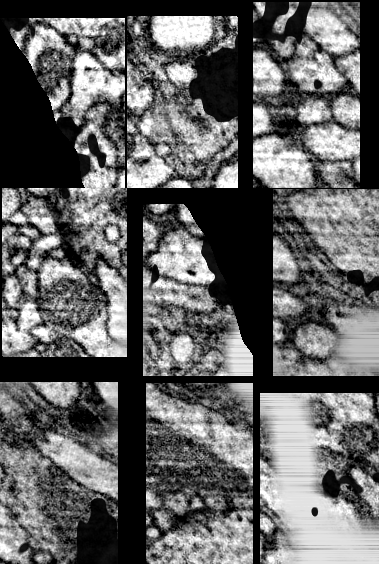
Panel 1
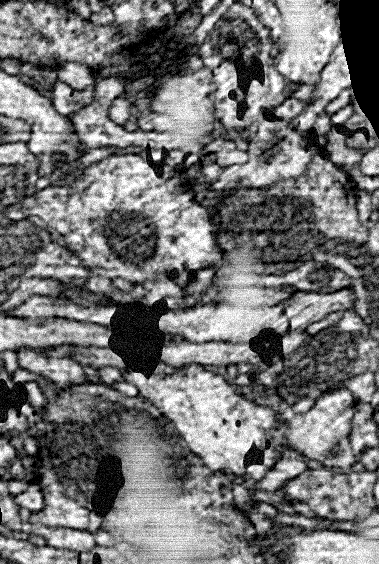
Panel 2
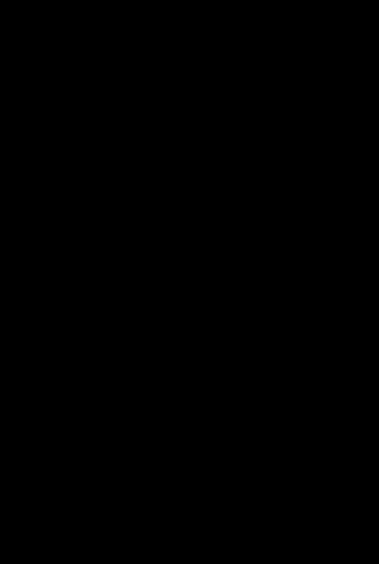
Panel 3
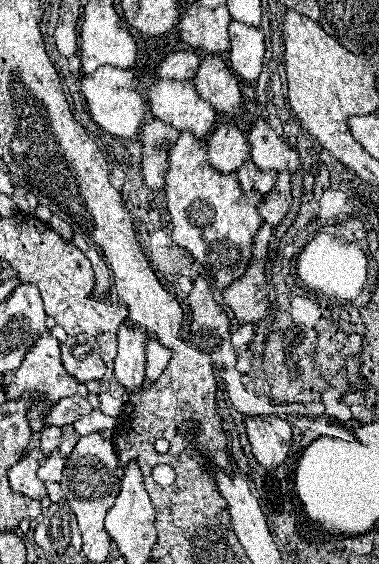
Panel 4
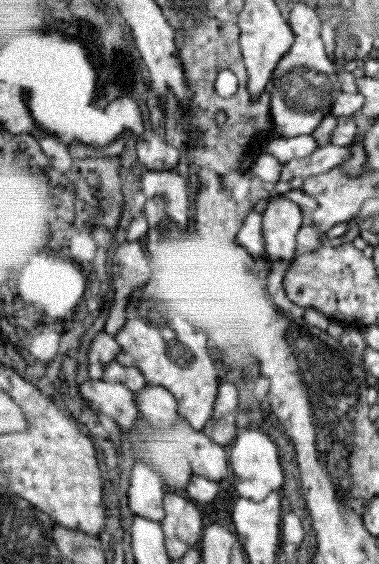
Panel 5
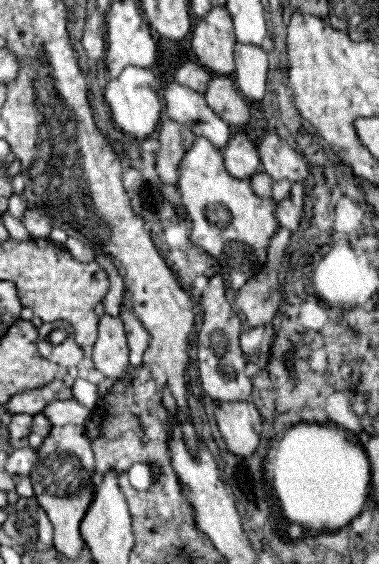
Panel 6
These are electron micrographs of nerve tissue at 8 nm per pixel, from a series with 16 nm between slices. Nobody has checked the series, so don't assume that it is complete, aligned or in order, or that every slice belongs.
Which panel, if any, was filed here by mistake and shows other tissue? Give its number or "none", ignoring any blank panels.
2

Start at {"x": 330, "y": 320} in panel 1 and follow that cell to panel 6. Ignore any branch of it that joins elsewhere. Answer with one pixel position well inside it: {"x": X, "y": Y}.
{"x": 277, "y": 159}

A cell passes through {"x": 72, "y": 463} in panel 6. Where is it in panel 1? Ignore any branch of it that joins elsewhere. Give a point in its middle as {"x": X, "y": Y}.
{"x": 76, "y": 307}

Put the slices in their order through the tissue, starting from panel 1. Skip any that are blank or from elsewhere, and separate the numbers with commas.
1, 4, 5, 6

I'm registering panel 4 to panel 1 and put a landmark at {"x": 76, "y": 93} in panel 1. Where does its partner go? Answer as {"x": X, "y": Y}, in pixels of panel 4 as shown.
{"x": 26, "y": 368}

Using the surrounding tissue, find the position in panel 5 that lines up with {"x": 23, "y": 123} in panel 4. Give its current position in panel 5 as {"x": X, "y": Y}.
{"x": 341, "y": 432}

